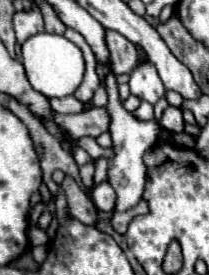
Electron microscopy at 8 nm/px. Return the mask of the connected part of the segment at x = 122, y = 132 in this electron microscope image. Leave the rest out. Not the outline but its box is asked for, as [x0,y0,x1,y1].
[105,74,161,212]

